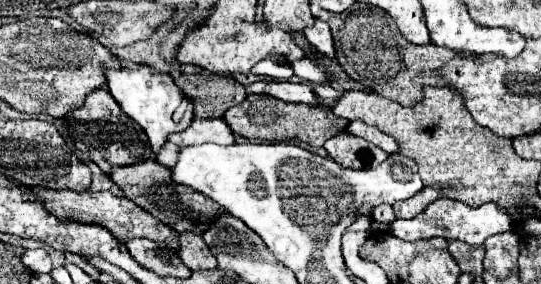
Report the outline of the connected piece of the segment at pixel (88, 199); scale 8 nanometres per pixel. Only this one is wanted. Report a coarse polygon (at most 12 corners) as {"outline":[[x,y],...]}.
{"outline":[[30,188],[58,220],[178,248],[178,234],[110,192]]}

